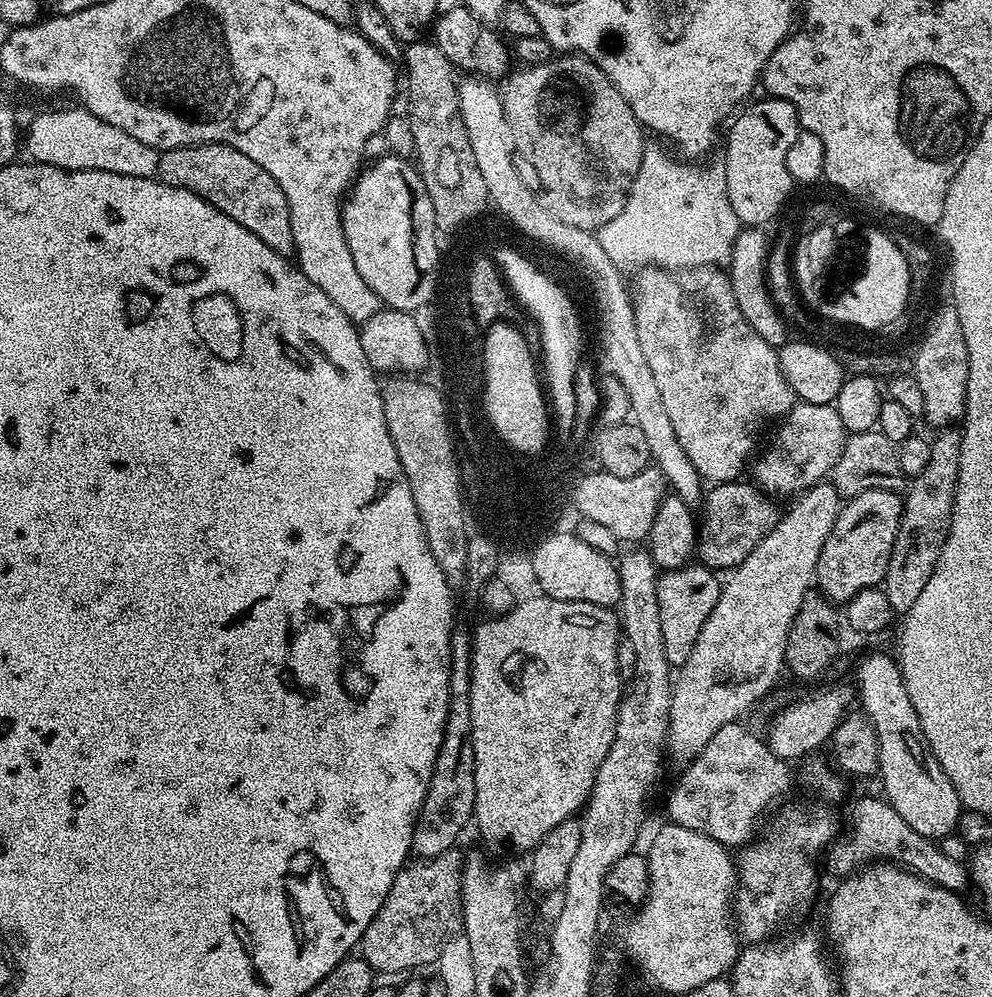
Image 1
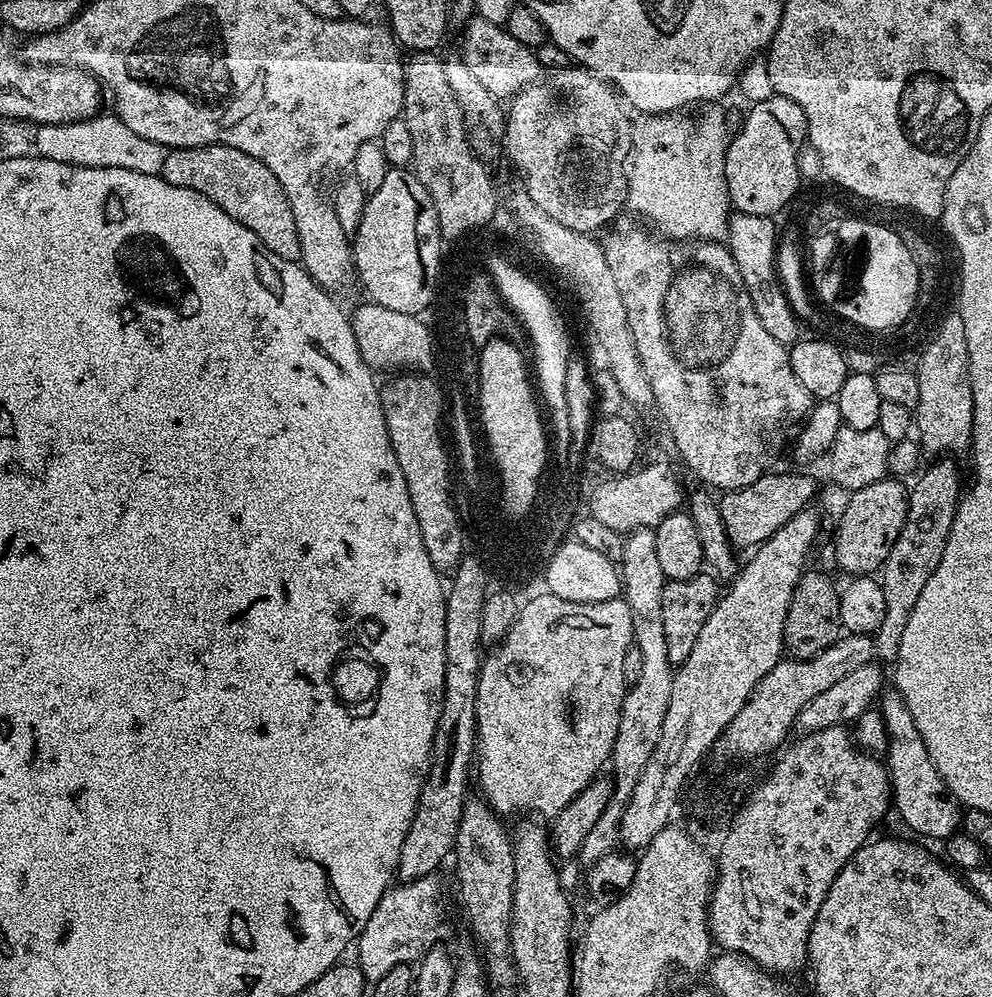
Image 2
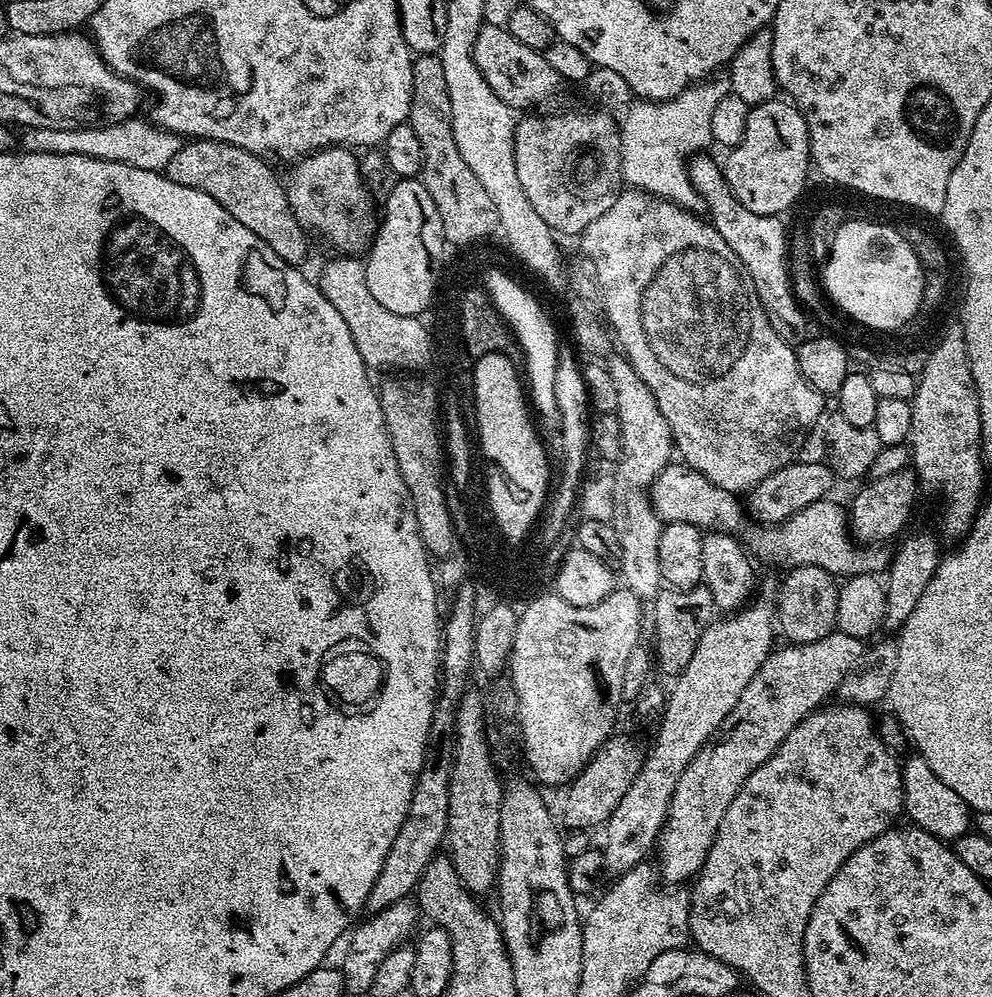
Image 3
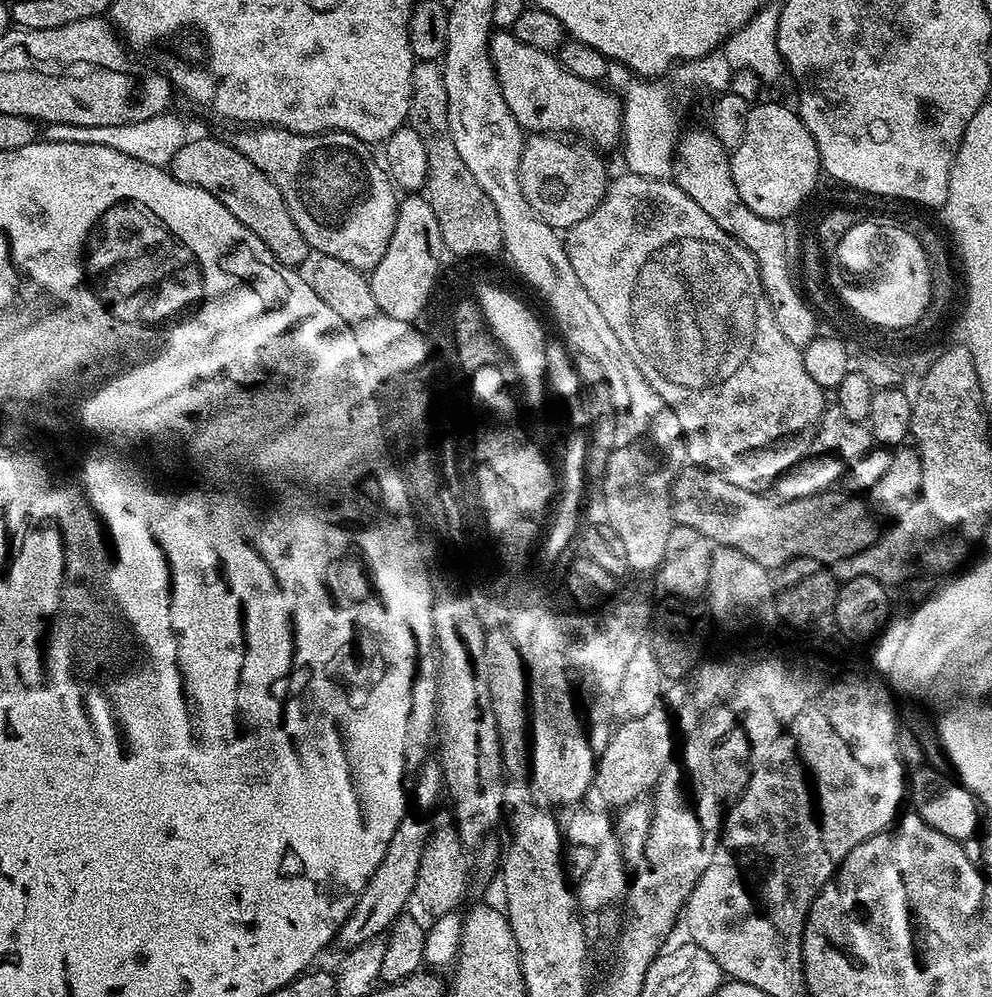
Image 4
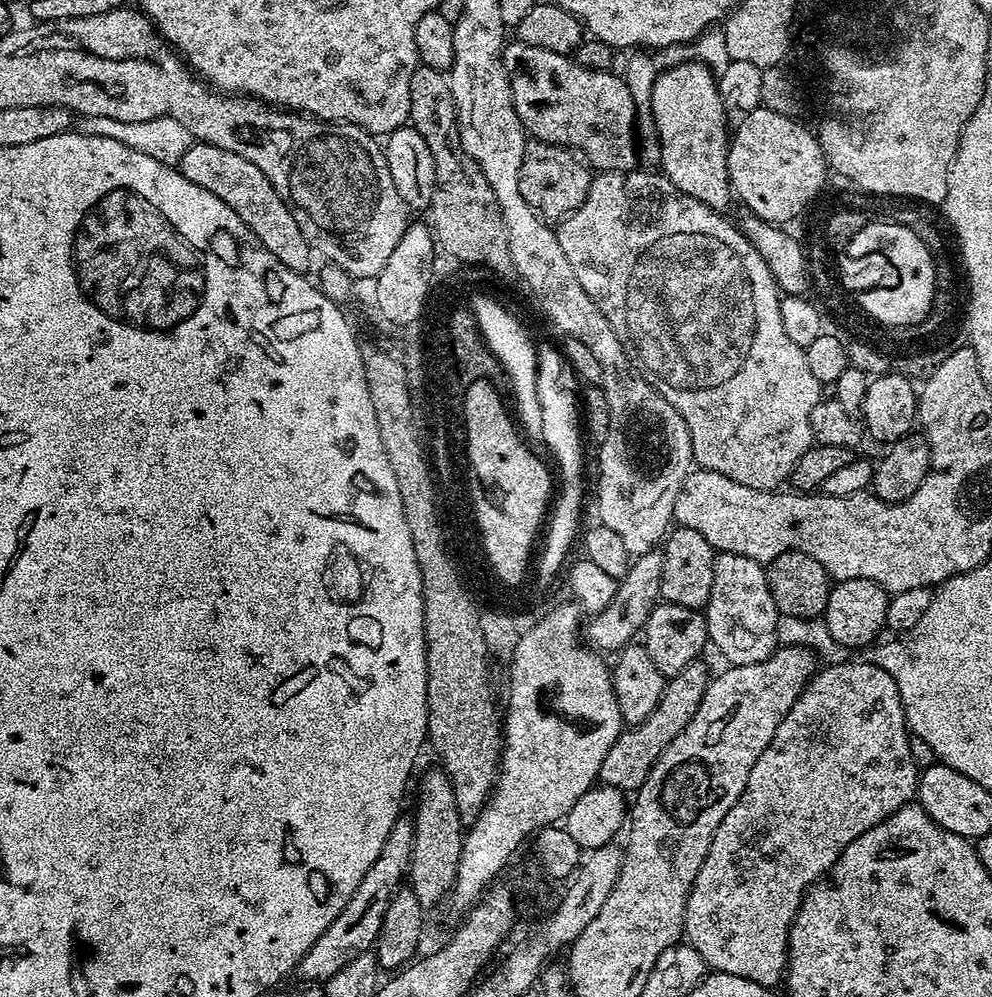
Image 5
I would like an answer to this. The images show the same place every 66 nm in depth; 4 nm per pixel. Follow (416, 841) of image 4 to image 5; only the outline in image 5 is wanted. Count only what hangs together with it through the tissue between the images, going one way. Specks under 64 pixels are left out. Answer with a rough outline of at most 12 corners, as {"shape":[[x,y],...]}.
{"shape":[[394,822],[342,914],[306,950],[301,981],[373,951],[407,877],[416,825]]}

